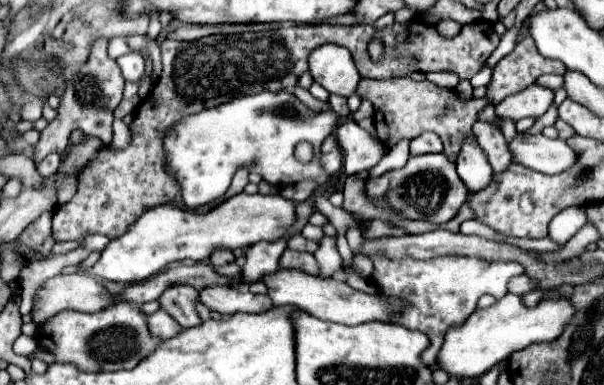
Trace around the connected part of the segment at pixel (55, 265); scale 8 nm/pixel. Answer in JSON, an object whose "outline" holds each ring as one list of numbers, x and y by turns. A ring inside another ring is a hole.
{"outline":[[92,234,86,238,86,242,68,252,68,254,54,254,54,256,48,256,44,260,38,260,38,262,28,262,22,272,20,272,20,288,22,288,22,302,20,302,20,316,28,314,32,310,32,298,34,294,38,292,38,288,48,280,48,278,54,278,62,272,64,266,74,266,74,264,80,264,84,258,88,258,88,254,92,250,104,250,106,244,110,242,108,236,104,234]]}

